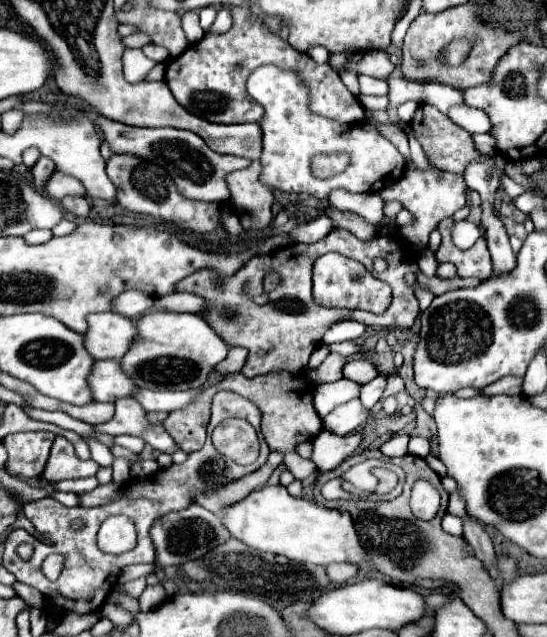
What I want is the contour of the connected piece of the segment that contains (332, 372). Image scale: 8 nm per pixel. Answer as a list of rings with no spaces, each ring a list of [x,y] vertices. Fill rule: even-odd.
[[[329,353],[329,357],[323,361],[323,365],[317,367],[315,371],[307,371],[307,375],[313,383],[335,381],[335,379],[341,379],[341,371],[343,371],[345,363],[347,363],[347,357],[343,357],[339,353]]]

